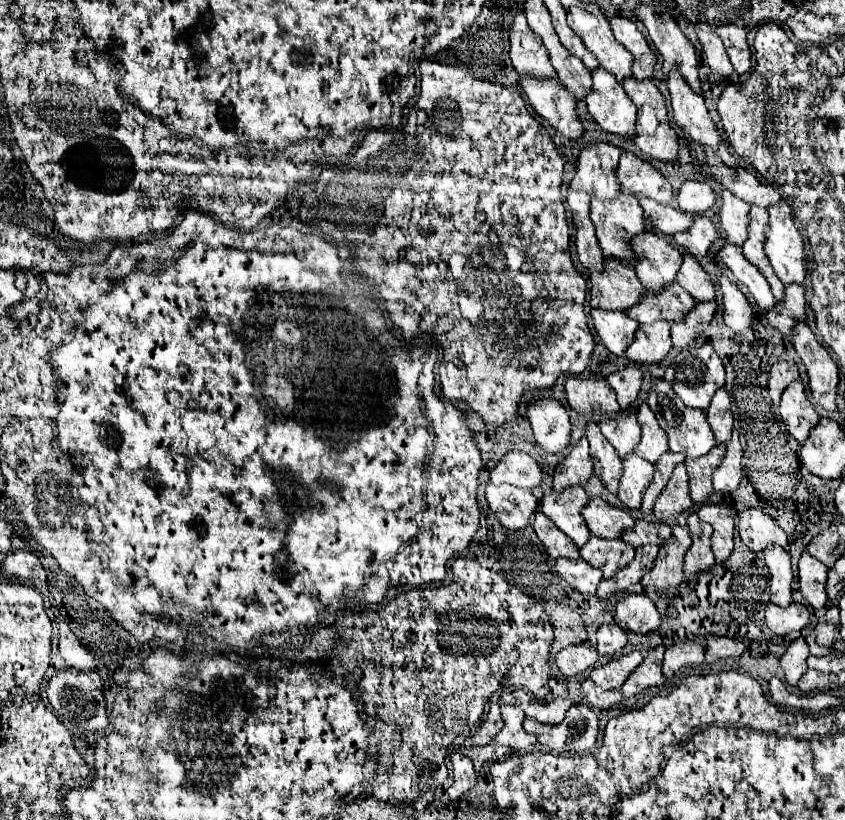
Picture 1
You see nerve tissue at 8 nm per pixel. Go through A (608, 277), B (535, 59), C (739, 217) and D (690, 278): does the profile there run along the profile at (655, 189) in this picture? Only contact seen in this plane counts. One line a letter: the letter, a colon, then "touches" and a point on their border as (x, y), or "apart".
A: apart
B: apart
C: apart
D: apart

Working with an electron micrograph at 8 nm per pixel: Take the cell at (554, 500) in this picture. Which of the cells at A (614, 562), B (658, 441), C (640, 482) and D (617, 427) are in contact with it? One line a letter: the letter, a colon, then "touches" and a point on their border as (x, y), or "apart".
A: touches (585, 542)
B: apart
C: apart
D: apart

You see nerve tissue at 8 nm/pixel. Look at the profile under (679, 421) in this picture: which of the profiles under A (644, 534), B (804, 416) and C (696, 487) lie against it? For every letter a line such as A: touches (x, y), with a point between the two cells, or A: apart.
A: apart
B: apart
C: touches (701, 455)

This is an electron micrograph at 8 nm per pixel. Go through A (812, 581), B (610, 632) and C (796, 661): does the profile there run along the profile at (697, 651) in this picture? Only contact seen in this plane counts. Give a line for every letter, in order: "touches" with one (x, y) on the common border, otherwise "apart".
A: apart
B: apart
C: apart

